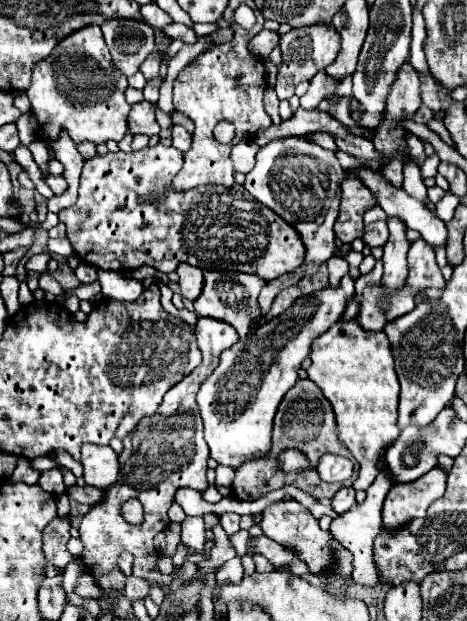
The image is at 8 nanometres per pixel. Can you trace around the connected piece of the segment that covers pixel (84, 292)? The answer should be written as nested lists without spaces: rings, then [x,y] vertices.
[[[92,282],[92,284],[86,284],[86,286],[82,284],[76,290],[68,292],[68,296],[70,294],[76,294],[80,300],[92,300],[92,298],[96,298],[96,294],[100,294],[100,282]]]

